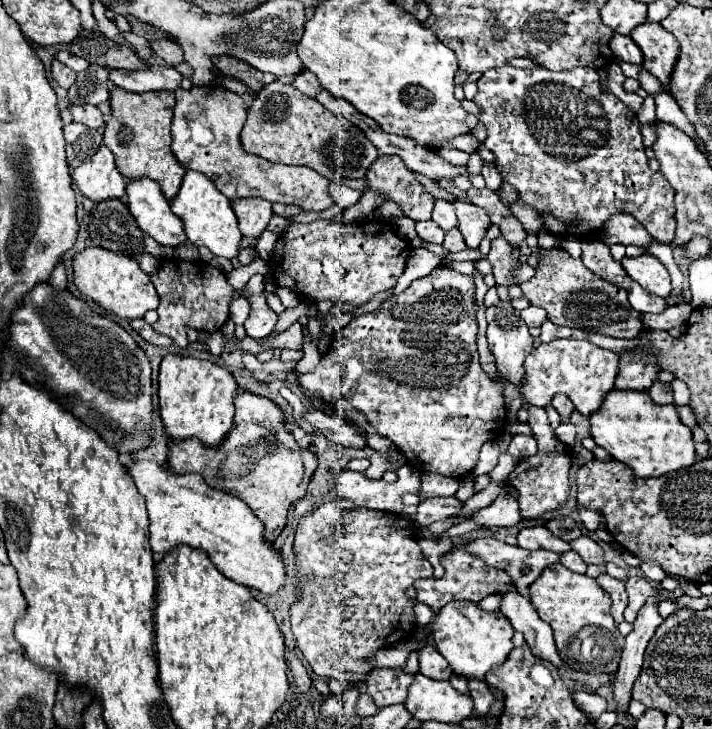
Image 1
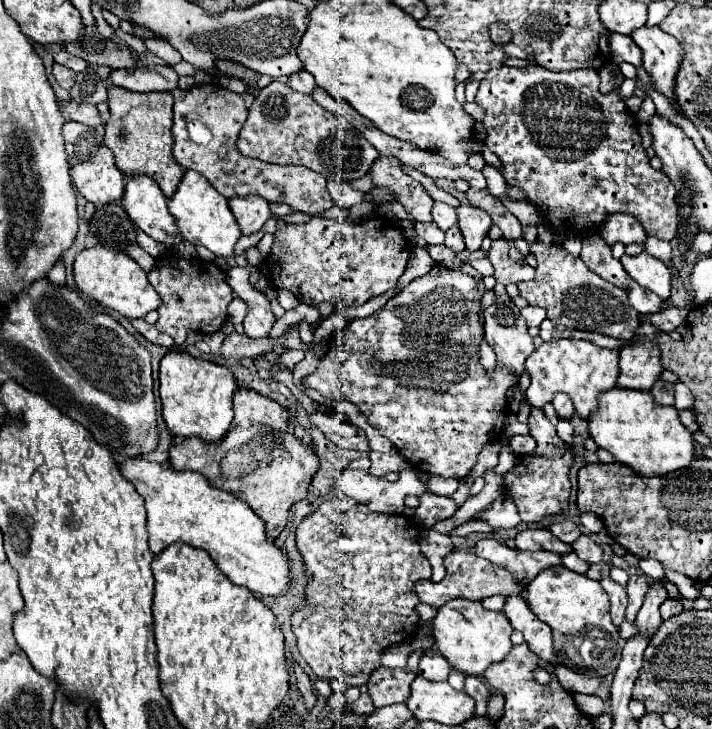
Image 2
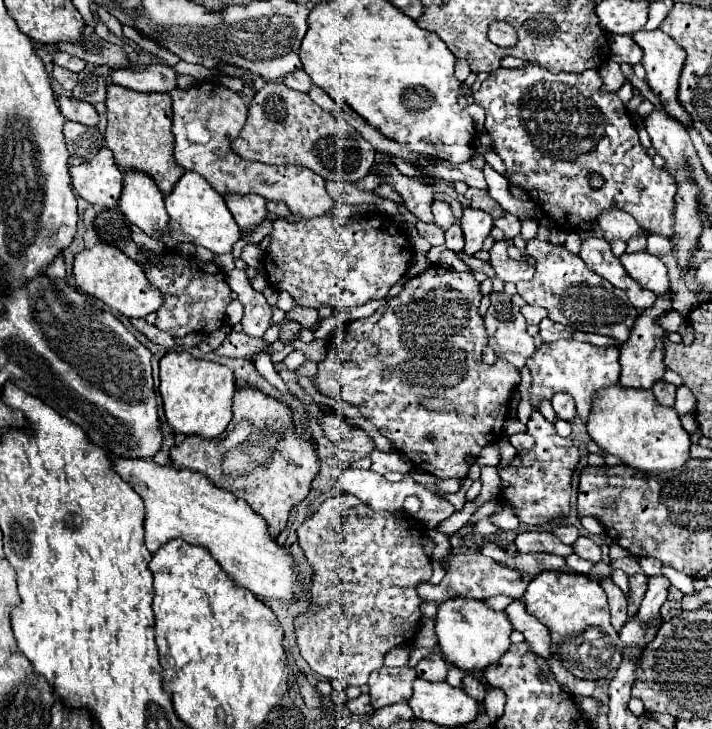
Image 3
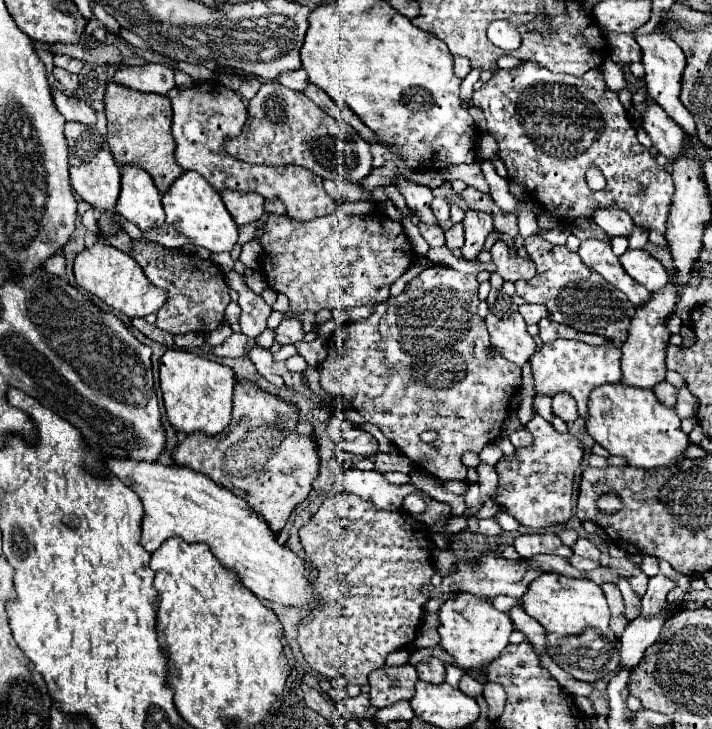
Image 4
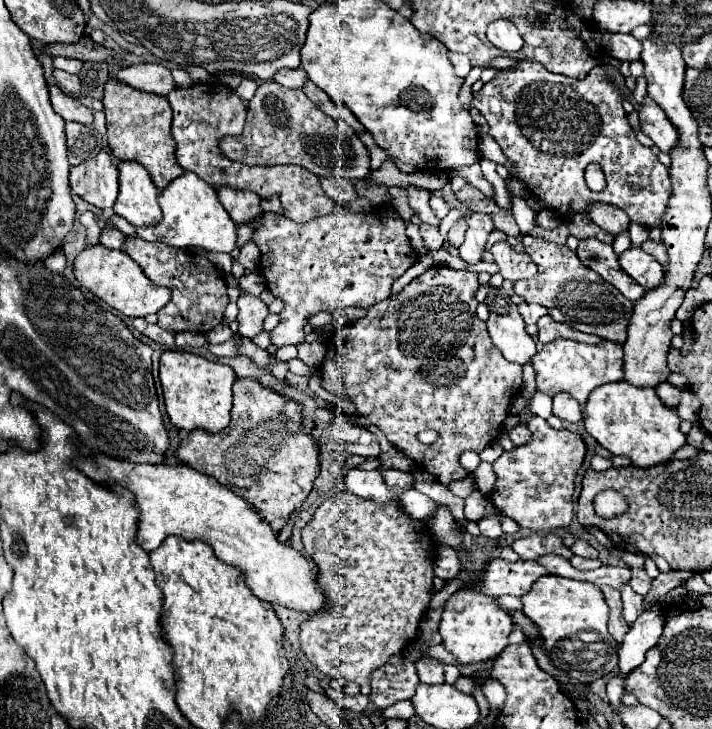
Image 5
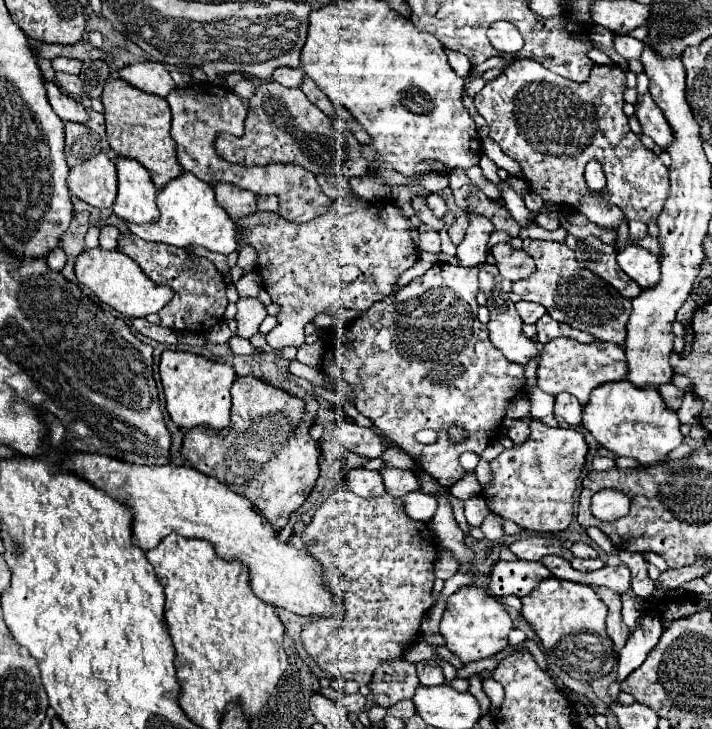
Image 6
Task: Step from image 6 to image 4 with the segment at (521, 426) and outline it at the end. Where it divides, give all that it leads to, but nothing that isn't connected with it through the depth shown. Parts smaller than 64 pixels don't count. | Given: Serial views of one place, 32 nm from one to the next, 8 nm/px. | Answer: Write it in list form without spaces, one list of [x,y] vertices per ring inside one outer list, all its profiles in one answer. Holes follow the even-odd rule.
[[[520,428],[520,430],[516,430],[516,432],[510,434],[510,440],[512,440],[512,444],[516,448],[524,448],[524,446],[532,444],[532,434],[526,428]]]

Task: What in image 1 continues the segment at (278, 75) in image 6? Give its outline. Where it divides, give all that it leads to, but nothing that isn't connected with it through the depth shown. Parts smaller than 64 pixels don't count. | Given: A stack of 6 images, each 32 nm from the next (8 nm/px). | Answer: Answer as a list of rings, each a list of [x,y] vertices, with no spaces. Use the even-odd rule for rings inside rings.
[[[308,70],[296,74],[294,80],[292,80],[292,86],[294,86],[296,90],[300,90],[302,94],[306,94],[306,96],[316,96],[316,92],[322,88],[322,86],[318,84],[316,76],[312,76],[312,72],[308,72]]]

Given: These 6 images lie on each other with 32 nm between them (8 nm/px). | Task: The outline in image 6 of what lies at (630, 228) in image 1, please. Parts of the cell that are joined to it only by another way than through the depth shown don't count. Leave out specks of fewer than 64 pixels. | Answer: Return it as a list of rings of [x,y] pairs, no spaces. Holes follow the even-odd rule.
[[[588,198],[588,200],[582,200],[580,202],[580,208],[578,208],[580,214],[584,214],[588,220],[592,220],[594,224],[598,226],[604,226],[604,228],[612,228],[616,230],[620,220],[624,218],[624,212],[600,198]]]

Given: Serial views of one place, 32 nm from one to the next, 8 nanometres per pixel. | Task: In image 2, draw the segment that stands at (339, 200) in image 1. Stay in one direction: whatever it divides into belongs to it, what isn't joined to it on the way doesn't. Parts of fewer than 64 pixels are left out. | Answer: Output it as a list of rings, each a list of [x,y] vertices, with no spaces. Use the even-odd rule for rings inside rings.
[[[328,182],[328,192],[332,200],[340,206],[354,206],[354,204],[370,199],[367,193],[354,190],[348,182]]]

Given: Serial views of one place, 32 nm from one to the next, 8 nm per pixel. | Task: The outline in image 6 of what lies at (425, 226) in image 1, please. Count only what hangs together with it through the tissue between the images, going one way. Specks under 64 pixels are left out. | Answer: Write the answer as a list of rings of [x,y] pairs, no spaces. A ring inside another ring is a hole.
[[[420,224],[418,226],[418,234],[420,234],[420,248],[424,252],[432,252],[432,254],[438,254],[440,252],[440,234],[436,234],[426,224]]]

